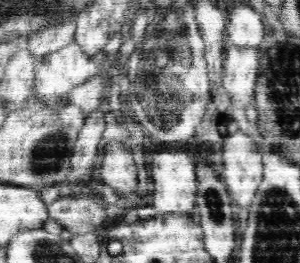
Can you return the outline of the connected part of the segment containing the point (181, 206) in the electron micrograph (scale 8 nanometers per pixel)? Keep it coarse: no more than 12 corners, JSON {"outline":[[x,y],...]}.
{"outline":[[184,149],[152,155],[154,207],[194,207],[196,165]]}

